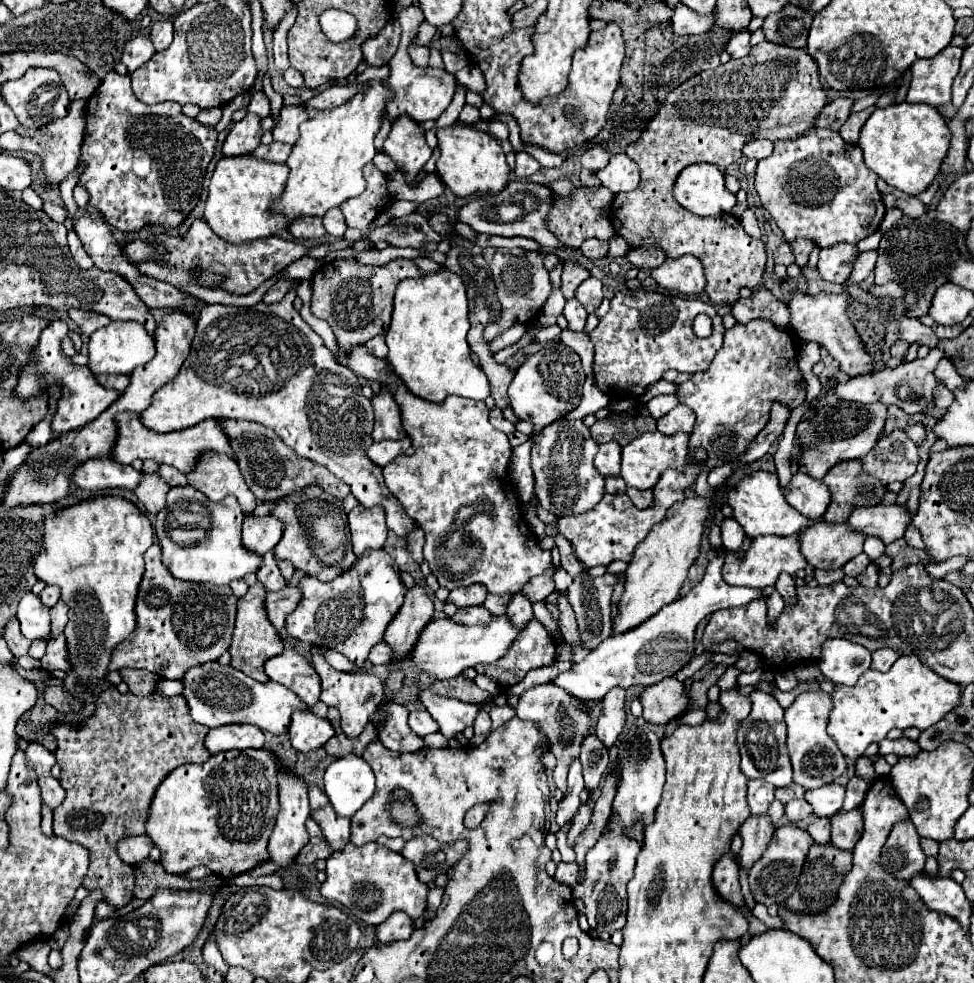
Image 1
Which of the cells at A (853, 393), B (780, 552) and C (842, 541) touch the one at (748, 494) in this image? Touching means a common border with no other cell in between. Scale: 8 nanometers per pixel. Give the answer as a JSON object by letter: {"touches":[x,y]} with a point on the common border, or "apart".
{"A":"apart","B":{"touches":[775,535]},"C":{"touches":[805,530]}}

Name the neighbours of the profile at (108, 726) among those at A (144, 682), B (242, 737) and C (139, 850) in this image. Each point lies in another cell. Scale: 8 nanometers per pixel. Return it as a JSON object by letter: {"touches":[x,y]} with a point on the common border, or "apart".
{"A":{"touches":[140,695]},"B":{"touches":[204,742]},"C":{"touches":[117,848]}}

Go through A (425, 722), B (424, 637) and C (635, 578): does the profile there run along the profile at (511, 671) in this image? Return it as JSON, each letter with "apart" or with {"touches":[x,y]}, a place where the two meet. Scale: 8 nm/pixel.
{"A":"apart","B":{"touches":[502,655]},"C":"apart"}

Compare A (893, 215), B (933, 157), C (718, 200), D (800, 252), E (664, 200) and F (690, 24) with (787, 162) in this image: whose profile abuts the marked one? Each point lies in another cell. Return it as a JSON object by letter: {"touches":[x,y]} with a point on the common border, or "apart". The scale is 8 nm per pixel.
{"A":{"touches":[882,219]},"B":{"touches":[864,163]},"C":"apart","D":{"touches":[804,238]},"E":{"touches":[796,137]},"F":"apart"}

